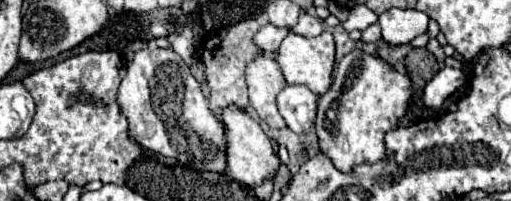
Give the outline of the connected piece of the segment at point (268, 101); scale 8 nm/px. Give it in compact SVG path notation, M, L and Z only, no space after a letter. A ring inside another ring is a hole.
M258 56L246 68L250 106L270 128L284 128L284 118L276 108L276 96L286 86L280 66L272 58Z

